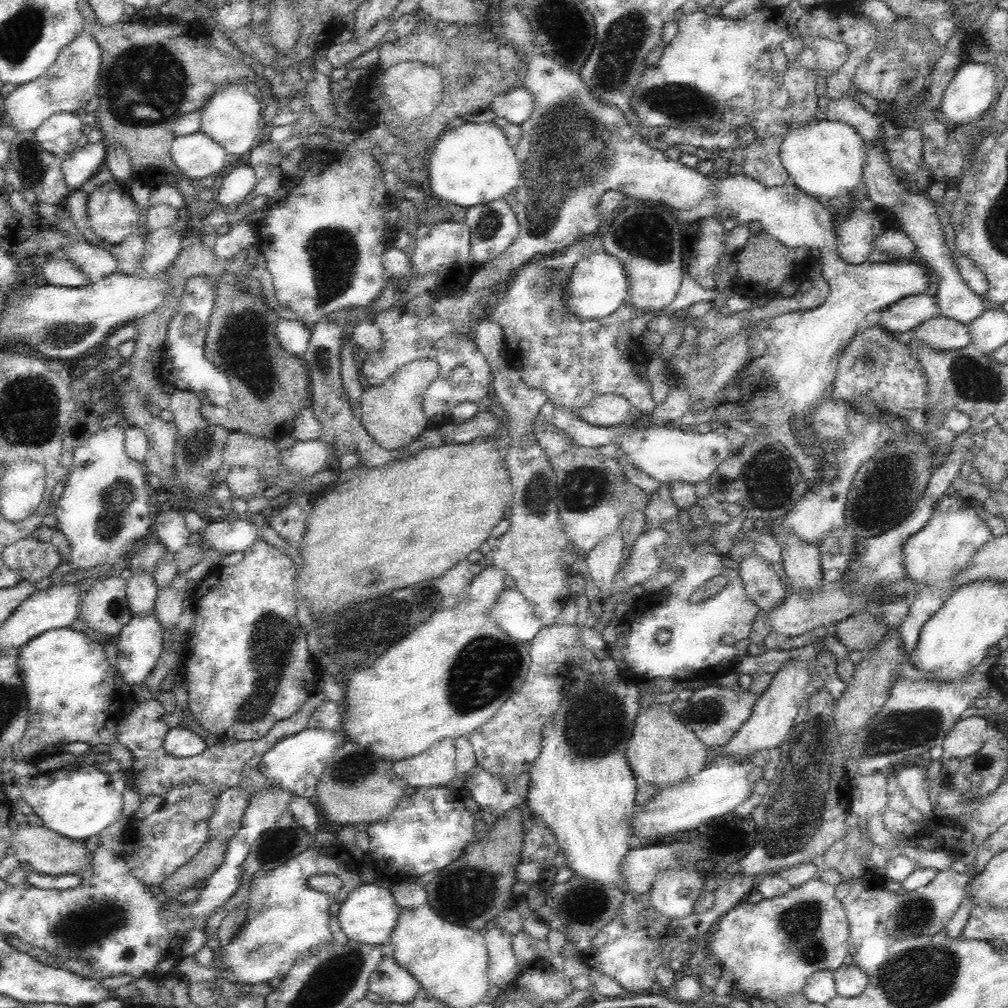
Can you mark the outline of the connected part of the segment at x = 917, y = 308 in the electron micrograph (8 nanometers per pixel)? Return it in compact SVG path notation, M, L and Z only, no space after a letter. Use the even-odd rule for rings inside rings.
M924 292L890 304L888 308L874 315L871 321L882 325L891 334L898 335L913 331L920 322L938 314L939 308L935 297Z

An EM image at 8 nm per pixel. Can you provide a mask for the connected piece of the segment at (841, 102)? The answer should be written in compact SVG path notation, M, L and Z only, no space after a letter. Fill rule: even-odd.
M844 96L830 100L824 118L835 122L844 122L852 126L866 143L876 143L877 135L882 130L878 115L868 113L853 97Z

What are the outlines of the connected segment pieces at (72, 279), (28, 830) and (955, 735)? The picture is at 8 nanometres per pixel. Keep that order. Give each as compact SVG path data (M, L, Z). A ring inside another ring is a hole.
M49 258L41 269L47 284L74 288L90 282L90 277L68 258Z
M22 824L13 830L11 836L13 852L20 861L22 870L38 872L38 874L50 874L50 876L62 876L62 874L76 874L83 868L90 867L94 853L86 849L84 842L72 842L70 838L62 836L49 828Z
M984 717L962 718L944 739L944 756L941 757L941 762L948 762L950 758L963 759L978 752L993 733L991 725Z

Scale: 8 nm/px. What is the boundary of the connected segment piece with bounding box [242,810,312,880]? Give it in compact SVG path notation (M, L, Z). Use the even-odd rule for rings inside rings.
M288 810L275 826L252 843L242 866L242 877L251 879L260 870L272 870L304 852L310 846L310 834L294 820Z

